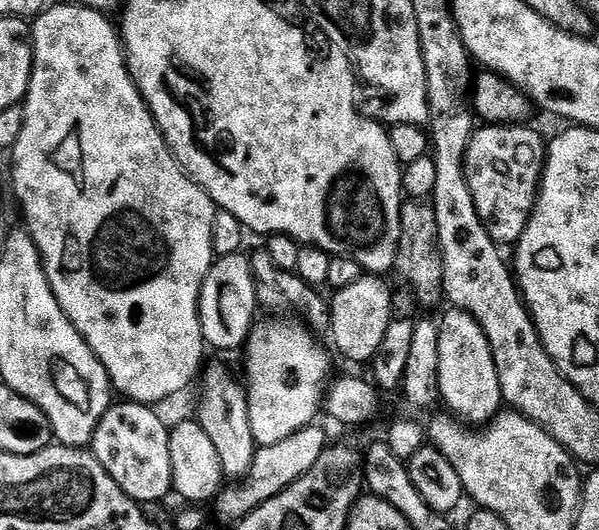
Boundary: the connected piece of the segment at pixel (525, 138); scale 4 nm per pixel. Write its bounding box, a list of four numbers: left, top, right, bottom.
[465,123,547,247]

